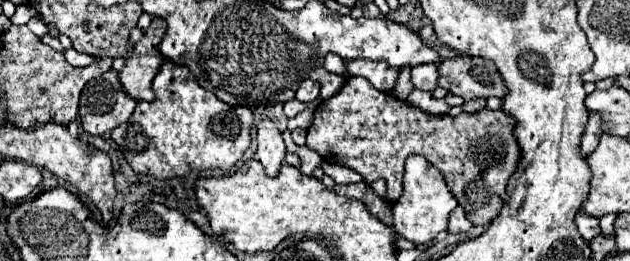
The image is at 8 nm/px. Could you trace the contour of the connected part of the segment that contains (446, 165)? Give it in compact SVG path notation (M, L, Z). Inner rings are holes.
M349 76L337 94L315 108L315 120L307 130L307 146L323 160L355 170L367 184L383 178L387 182L387 202L401 196L405 158L421 154L443 174L467 218L475 226L487 226L501 212L507 180L521 158L513 126L513 118L503 110L483 108L475 114L461 112L457 118L427 114L405 100L375 90L365 78Z

